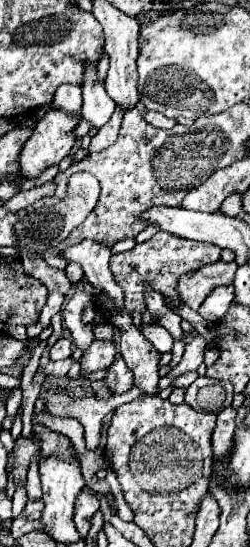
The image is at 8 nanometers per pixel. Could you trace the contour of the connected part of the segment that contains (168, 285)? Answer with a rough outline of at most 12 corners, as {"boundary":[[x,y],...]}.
{"boundary":[[160,231],[114,253],[122,313],[146,313],[144,289],[174,307],[182,275],[220,261],[220,249]]}

